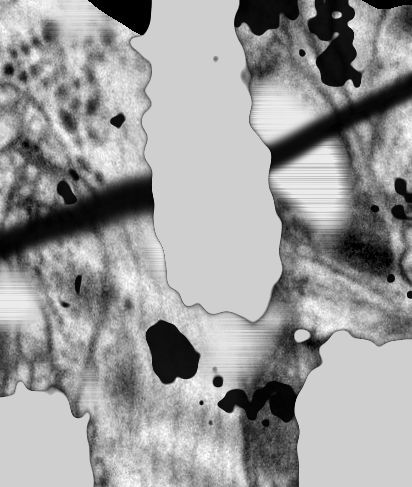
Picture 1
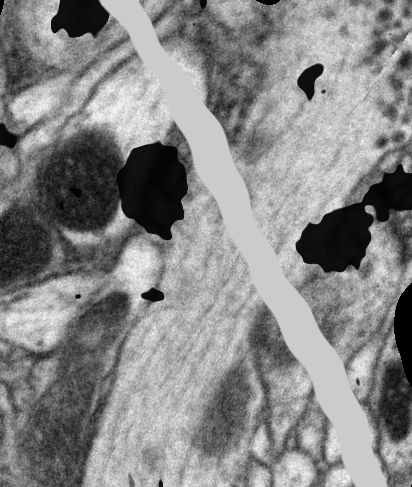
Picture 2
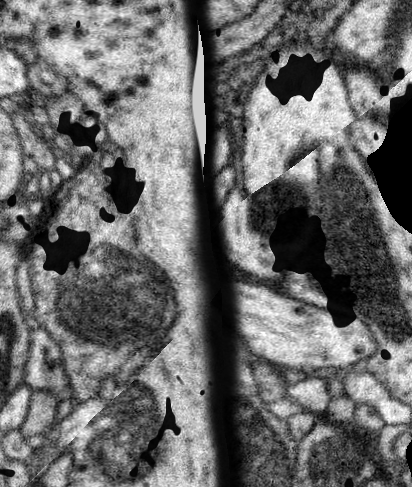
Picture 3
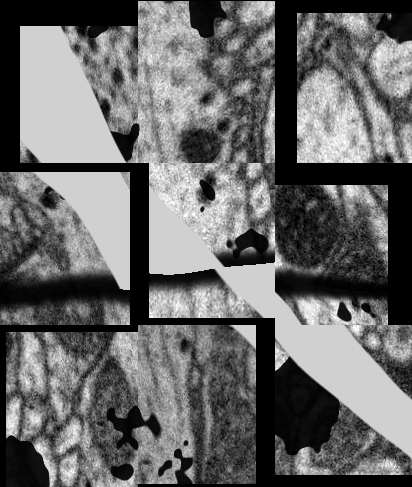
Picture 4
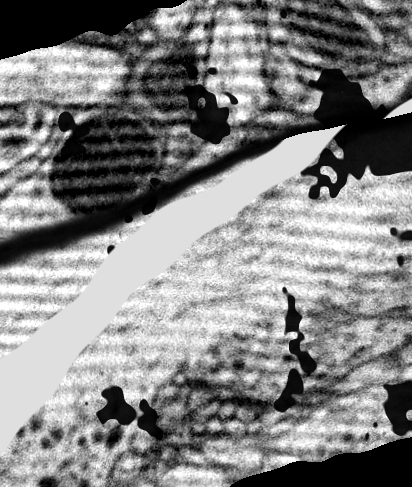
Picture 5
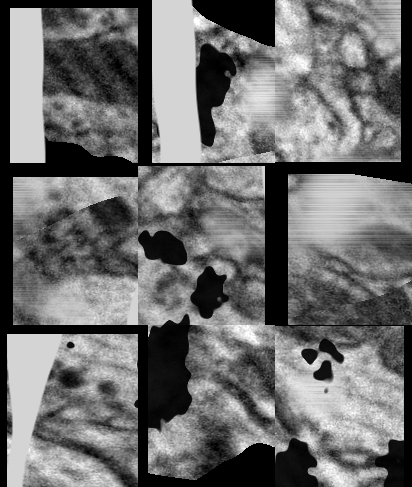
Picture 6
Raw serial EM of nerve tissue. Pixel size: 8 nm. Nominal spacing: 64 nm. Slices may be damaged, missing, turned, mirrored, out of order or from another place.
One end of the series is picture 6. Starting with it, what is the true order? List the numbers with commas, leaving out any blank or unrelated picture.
6, 3, 4, 2, 1, 5

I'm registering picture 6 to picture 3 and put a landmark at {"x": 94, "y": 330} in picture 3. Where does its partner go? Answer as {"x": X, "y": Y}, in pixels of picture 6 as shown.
{"x": 394, "y": 305}

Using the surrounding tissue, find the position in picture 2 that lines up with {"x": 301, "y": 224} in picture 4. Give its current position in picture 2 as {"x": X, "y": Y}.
{"x": 87, "y": 190}

